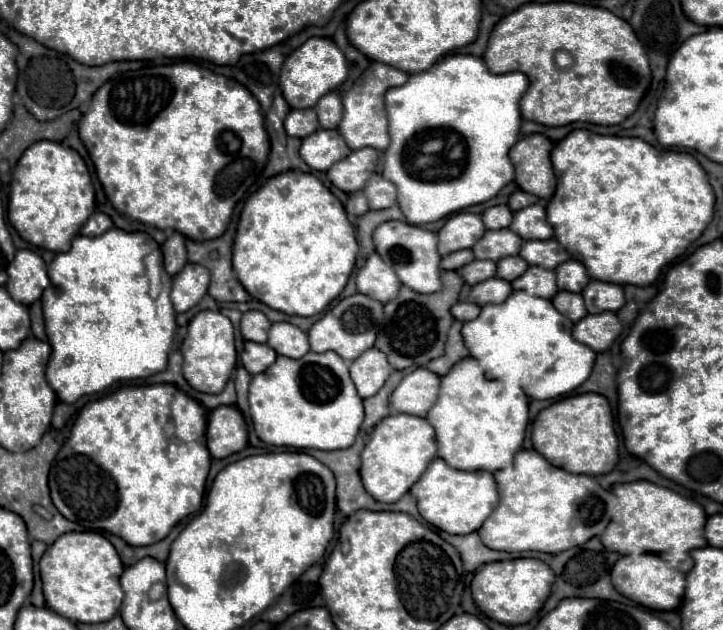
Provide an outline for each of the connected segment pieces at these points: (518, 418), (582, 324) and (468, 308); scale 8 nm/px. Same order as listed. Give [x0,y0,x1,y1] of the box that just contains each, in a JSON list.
[[426,357,528,473],[572,311,622,353],[452,303,480,323]]

